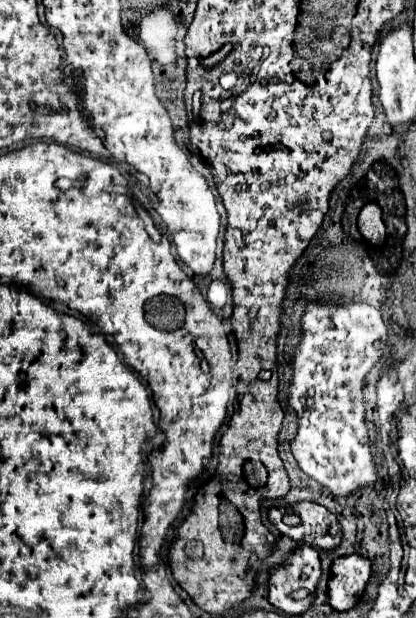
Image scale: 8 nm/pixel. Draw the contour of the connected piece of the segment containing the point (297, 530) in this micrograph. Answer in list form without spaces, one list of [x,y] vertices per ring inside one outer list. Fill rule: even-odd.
[[[302,501],[286,509],[270,509],[268,519],[282,535],[294,539],[296,543],[310,545],[322,551],[332,551],[340,545],[340,533],[332,533],[332,527],[338,527],[336,515],[312,501]],[[286,513],[298,515],[300,525],[286,525],[282,521]]]

